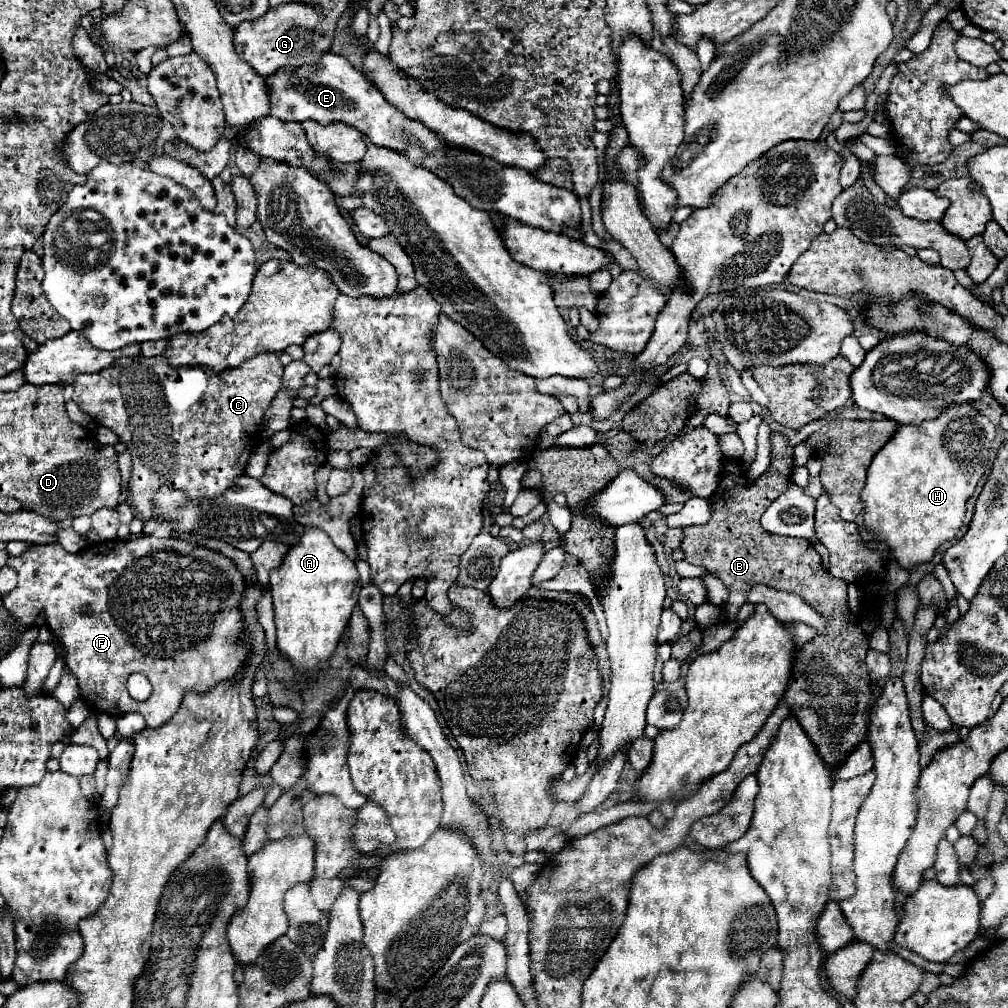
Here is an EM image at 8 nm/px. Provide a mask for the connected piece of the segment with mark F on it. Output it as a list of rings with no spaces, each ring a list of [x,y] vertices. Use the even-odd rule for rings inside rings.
[[[136,537],[132,541],[102,541],[102,543],[94,543],[88,545],[86,549],[82,549],[80,553],[68,553],[62,549],[60,543],[50,543],[50,545],[32,545],[30,549],[26,549],[22,555],[8,557],[8,565],[18,573],[18,585],[14,591],[4,595],[4,607],[8,607],[10,615],[16,617],[22,625],[30,627],[32,621],[38,617],[40,611],[46,613],[46,625],[50,627],[54,639],[66,649],[66,667],[78,677],[78,685],[82,691],[82,699],[98,713],[106,713],[110,717],[122,717],[126,713],[140,713],[146,719],[148,727],[160,727],[164,725],[168,719],[172,719],[176,715],[176,711],[180,709],[184,695],[186,693],[206,693],[212,687],[216,687],[218,683],[230,681],[244,665],[248,653],[250,653],[250,643],[246,641],[246,623],[244,623],[244,615],[240,611],[240,601],[242,601],[242,593],[246,589],[246,581],[242,577],[242,573],[236,569],[236,565],[222,553],[208,549],[204,545],[196,545],[194,541],[182,541],[182,539],[158,539],[158,537]],[[84,607],[92,607],[94,615],[92,617],[84,617],[82,609]],[[130,673],[142,673],[150,679],[154,693],[148,701],[138,703],[134,701],[128,691],[126,691],[126,681],[130,677]]]

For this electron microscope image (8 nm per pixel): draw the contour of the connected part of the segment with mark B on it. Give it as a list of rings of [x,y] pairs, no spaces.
[[[772,433],[772,465],[756,483],[748,483],[746,471],[736,461],[724,461],[724,477],[712,497],[712,519],[706,525],[684,529],[686,537],[682,551],[688,563],[702,565],[724,581],[730,591],[726,603],[730,621],[734,621],[738,609],[746,603],[748,591],[756,583],[796,593],[824,615],[826,635],[816,635],[816,639],[796,649],[792,679],[784,701],[794,707],[796,719],[816,745],[826,767],[832,771],[858,747],[860,741],[866,739],[870,707],[882,687],[868,679],[864,665],[870,649],[868,637],[856,623],[848,621],[850,607],[846,583],[828,575],[818,551],[806,539],[788,537],[788,541],[784,541],[784,537],[772,535],[760,525],[764,509],[768,509],[768,505],[788,487],[788,477],[794,467],[792,451],[794,447],[784,435]]]

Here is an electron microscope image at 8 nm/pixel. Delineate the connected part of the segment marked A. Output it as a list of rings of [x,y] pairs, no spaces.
[[[304,527],[300,539],[288,549],[280,567],[272,569],[268,591],[272,593],[280,653],[284,653],[294,667],[316,671],[320,661],[330,659],[348,627],[358,603],[360,575],[354,561],[348,559],[324,531],[318,527]]]

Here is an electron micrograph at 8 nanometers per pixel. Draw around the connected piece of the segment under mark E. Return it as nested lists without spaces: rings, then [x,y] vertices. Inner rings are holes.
[[[324,53],[320,65],[300,67],[300,71],[282,71],[268,79],[266,87],[272,103],[272,117],[298,123],[304,119],[314,119],[324,125],[332,121],[348,123],[364,133],[374,145],[388,147],[392,151],[396,149],[406,155],[410,163],[420,167],[424,165],[428,171],[450,183],[454,193],[476,209],[496,211],[518,219],[520,223],[554,233],[562,233],[562,229],[576,227],[580,223],[580,201],[574,197],[574,191],[548,185],[524,169],[502,165],[492,157],[464,147],[452,147],[438,139],[438,135],[424,123],[408,119],[400,109],[386,103],[376,85],[336,53]]]

